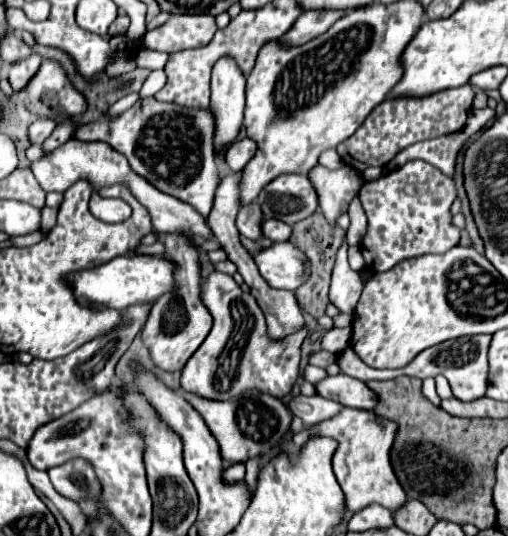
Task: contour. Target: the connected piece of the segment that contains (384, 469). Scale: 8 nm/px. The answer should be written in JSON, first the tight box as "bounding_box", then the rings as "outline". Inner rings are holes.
{"bounding_box":[292,407,408,511],"outline":[[[344,407],[336,417],[318,423],[314,427],[308,427],[294,435],[292,443],[294,447],[302,447],[310,435],[326,435],[338,441],[338,449],[334,453],[334,475],[344,491],[346,507],[350,511],[360,511],[372,503],[378,503],[382,507],[388,507],[390,511],[400,509],[408,497],[404,495],[404,489],[400,487],[392,463],[390,463],[390,451],[392,443],[396,439],[396,423],[388,419],[380,419],[374,411],[364,411],[364,409],[352,409]]]}

